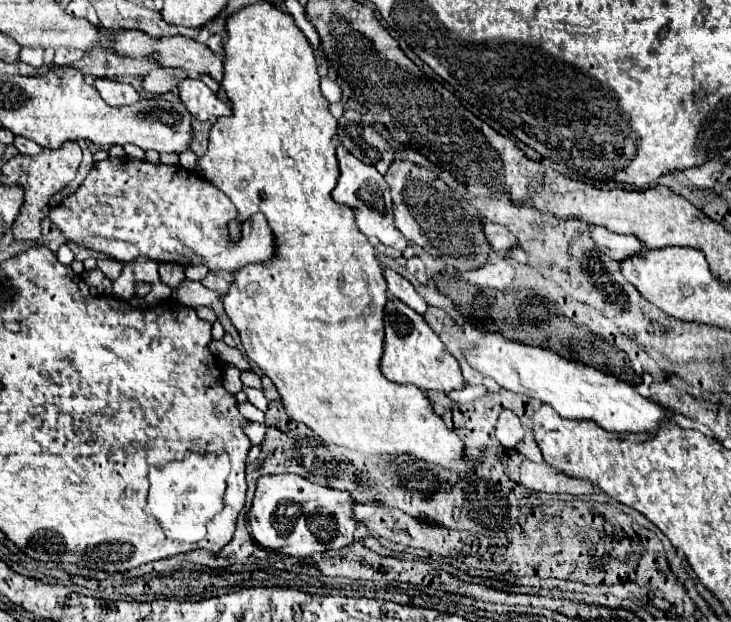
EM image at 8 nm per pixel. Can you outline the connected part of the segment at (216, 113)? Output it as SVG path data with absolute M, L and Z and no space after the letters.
M185 78L179 82L179 96L189 114L201 122L215 124L221 116L231 116L231 106L221 102L199 78Z

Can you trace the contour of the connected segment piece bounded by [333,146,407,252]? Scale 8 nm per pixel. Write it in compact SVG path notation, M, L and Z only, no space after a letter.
M343 146L337 148L337 160L339 160L341 176L339 176L339 182L333 190L333 200L355 210L357 226L359 226L359 230L363 230L363 234L367 238L377 238L383 246L403 252L407 248L407 240L403 238L403 234L395 226L389 186L387 186L385 178L373 166L367 166L361 160L357 160L353 154L349 154Z

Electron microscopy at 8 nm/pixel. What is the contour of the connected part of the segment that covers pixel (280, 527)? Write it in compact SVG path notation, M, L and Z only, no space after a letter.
M295 474L261 476L253 506L247 512L253 540L285 556L305 558L331 548L343 548L353 542L357 522L353 520L353 500L349 492L323 488Z

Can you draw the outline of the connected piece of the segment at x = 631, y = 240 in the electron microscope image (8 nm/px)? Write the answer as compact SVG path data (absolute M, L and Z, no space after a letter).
M603 226L593 228L593 240L597 242L597 246L605 254L609 254L617 262L633 258L633 256L637 256L645 250L645 244L637 236L633 236L633 234L615 234L615 232L611 232Z

